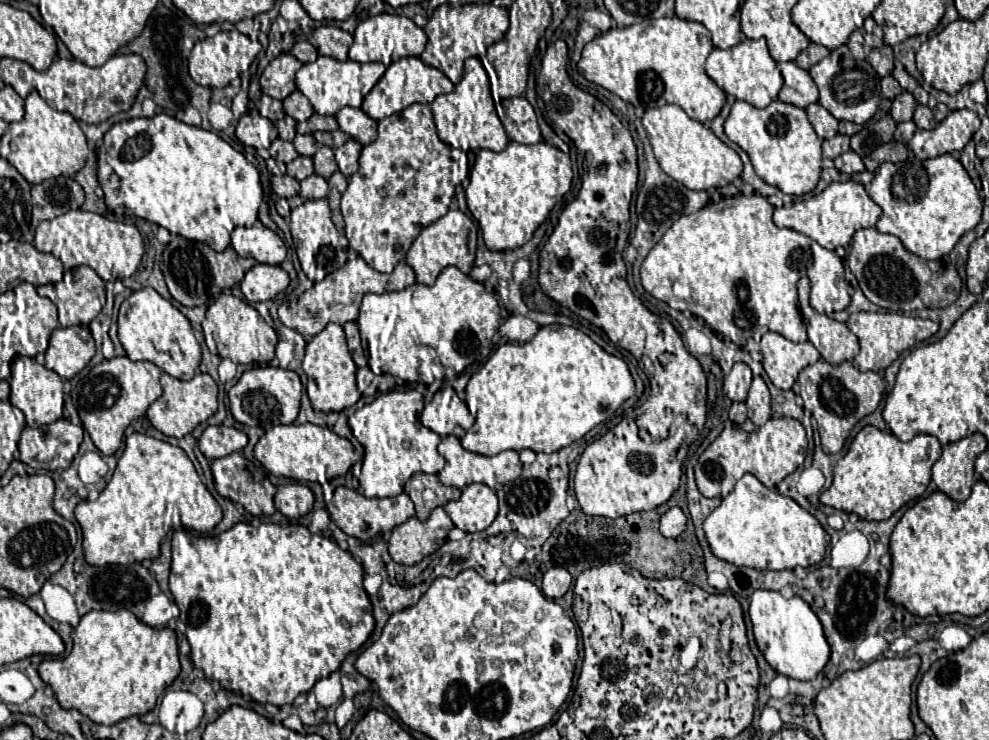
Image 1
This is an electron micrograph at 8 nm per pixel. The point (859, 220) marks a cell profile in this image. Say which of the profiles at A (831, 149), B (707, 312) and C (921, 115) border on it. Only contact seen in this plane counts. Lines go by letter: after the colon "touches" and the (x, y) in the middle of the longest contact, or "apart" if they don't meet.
A: apart
B: touches (799, 232)
C: apart

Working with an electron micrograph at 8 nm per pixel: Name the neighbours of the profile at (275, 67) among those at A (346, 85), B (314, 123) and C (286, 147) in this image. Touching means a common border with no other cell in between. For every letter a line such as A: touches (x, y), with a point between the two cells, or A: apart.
A: touches (294, 77)
B: apart
C: apart

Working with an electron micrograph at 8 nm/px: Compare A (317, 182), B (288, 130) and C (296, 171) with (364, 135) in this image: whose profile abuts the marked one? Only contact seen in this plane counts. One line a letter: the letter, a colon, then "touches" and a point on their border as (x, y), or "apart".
A: apart
B: apart
C: apart

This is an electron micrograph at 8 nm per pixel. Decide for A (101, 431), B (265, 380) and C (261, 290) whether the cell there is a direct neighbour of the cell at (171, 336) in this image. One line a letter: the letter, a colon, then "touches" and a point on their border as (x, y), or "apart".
A: touches (145, 360)
B: apart
C: apart

